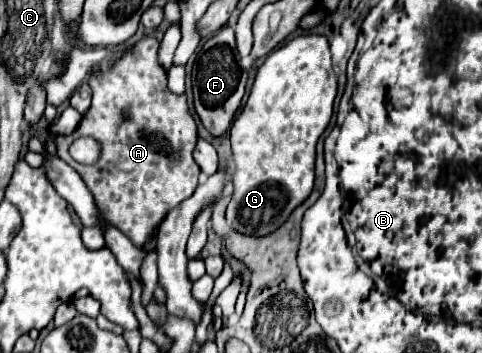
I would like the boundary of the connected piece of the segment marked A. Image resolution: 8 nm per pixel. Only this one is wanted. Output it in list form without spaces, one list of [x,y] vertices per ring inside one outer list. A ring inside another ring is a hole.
[[[138,40],[128,54],[124,54],[114,66],[104,70],[102,78],[98,80],[90,78],[94,96],[88,112],[82,116],[78,128],[70,136],[56,138],[58,156],[64,162],[68,162],[72,168],[78,166],[74,158],[68,154],[68,146],[72,144],[72,140],[80,136],[94,136],[102,144],[100,160],[92,166],[76,168],[76,172],[84,178],[86,186],[94,194],[102,216],[110,224],[120,228],[138,248],[142,248],[148,242],[148,238],[156,234],[156,230],[164,222],[164,216],[168,216],[168,212],[176,208],[176,204],[192,196],[192,192],[198,186],[198,174],[200,174],[200,168],[192,156],[198,142],[196,122],[188,112],[186,96],[168,90],[166,70],[158,62],[158,48],[160,48],[158,40]]]

